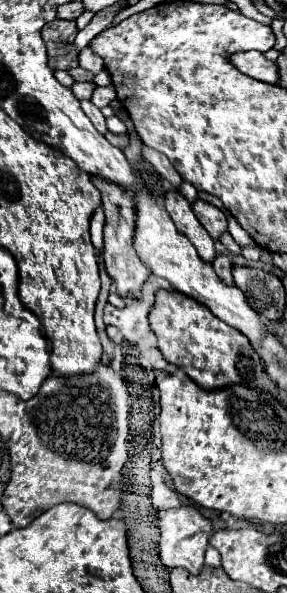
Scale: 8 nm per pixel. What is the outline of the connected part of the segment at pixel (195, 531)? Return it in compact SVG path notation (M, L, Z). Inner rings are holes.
M180 506L180 508L172 508L172 510L162 512L162 516L158 520L158 528L160 528L158 548L160 548L162 564L166 568L182 566L190 574L198 574L204 566L204 552L206 552L206 546L208 546L208 538L212 534L210 520L204 518L198 512L198 508L194 508L194 506Z

